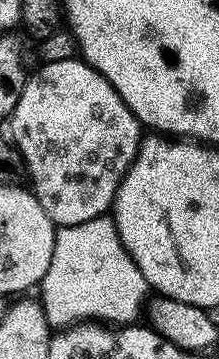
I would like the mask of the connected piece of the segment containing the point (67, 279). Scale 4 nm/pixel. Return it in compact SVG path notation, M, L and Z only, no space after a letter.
M109 214L96 217L92 221L80 221L80 225L58 227L54 233L52 261L48 265L48 273L44 273L40 284L40 302L46 320L51 328L65 329L83 321L97 321L103 325L130 325L134 319L143 314L148 288L144 281L144 273L132 261L128 249L120 241L120 233L116 229L113 218Z

